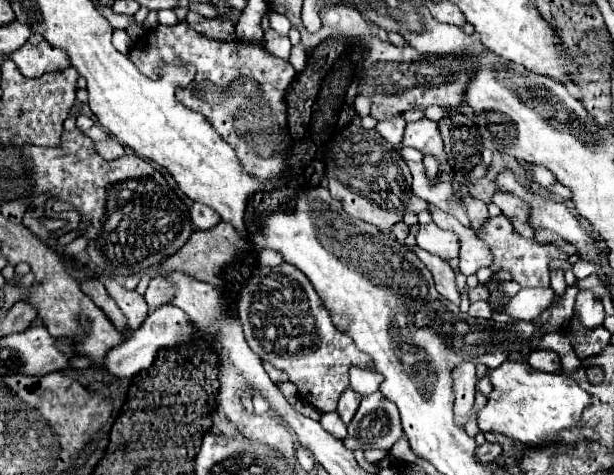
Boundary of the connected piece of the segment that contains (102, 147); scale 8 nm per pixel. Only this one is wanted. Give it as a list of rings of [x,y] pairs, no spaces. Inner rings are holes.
[[[107,141],[107,143],[97,143],[97,151],[99,155],[107,157],[107,159],[113,159],[113,157],[121,157],[125,151],[123,151],[123,145],[119,145],[117,141]]]

